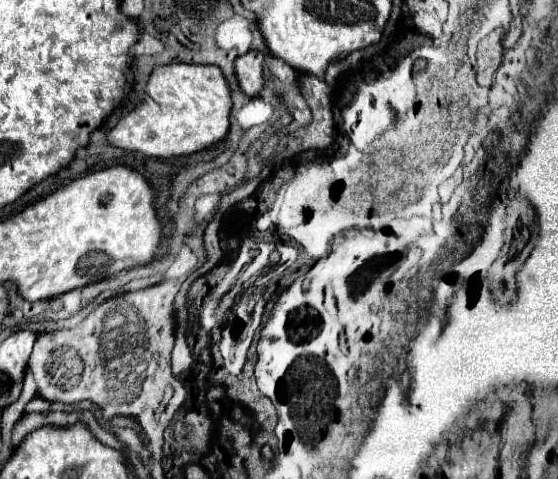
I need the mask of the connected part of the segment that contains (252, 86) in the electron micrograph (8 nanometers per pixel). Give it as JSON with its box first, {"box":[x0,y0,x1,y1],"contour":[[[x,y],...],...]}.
{"box":[234,51,264,97],"contour":[[[248,51],[234,61],[234,73],[238,79],[240,91],[246,97],[256,97],[264,87],[262,61],[264,61],[264,57],[258,51]]]}

